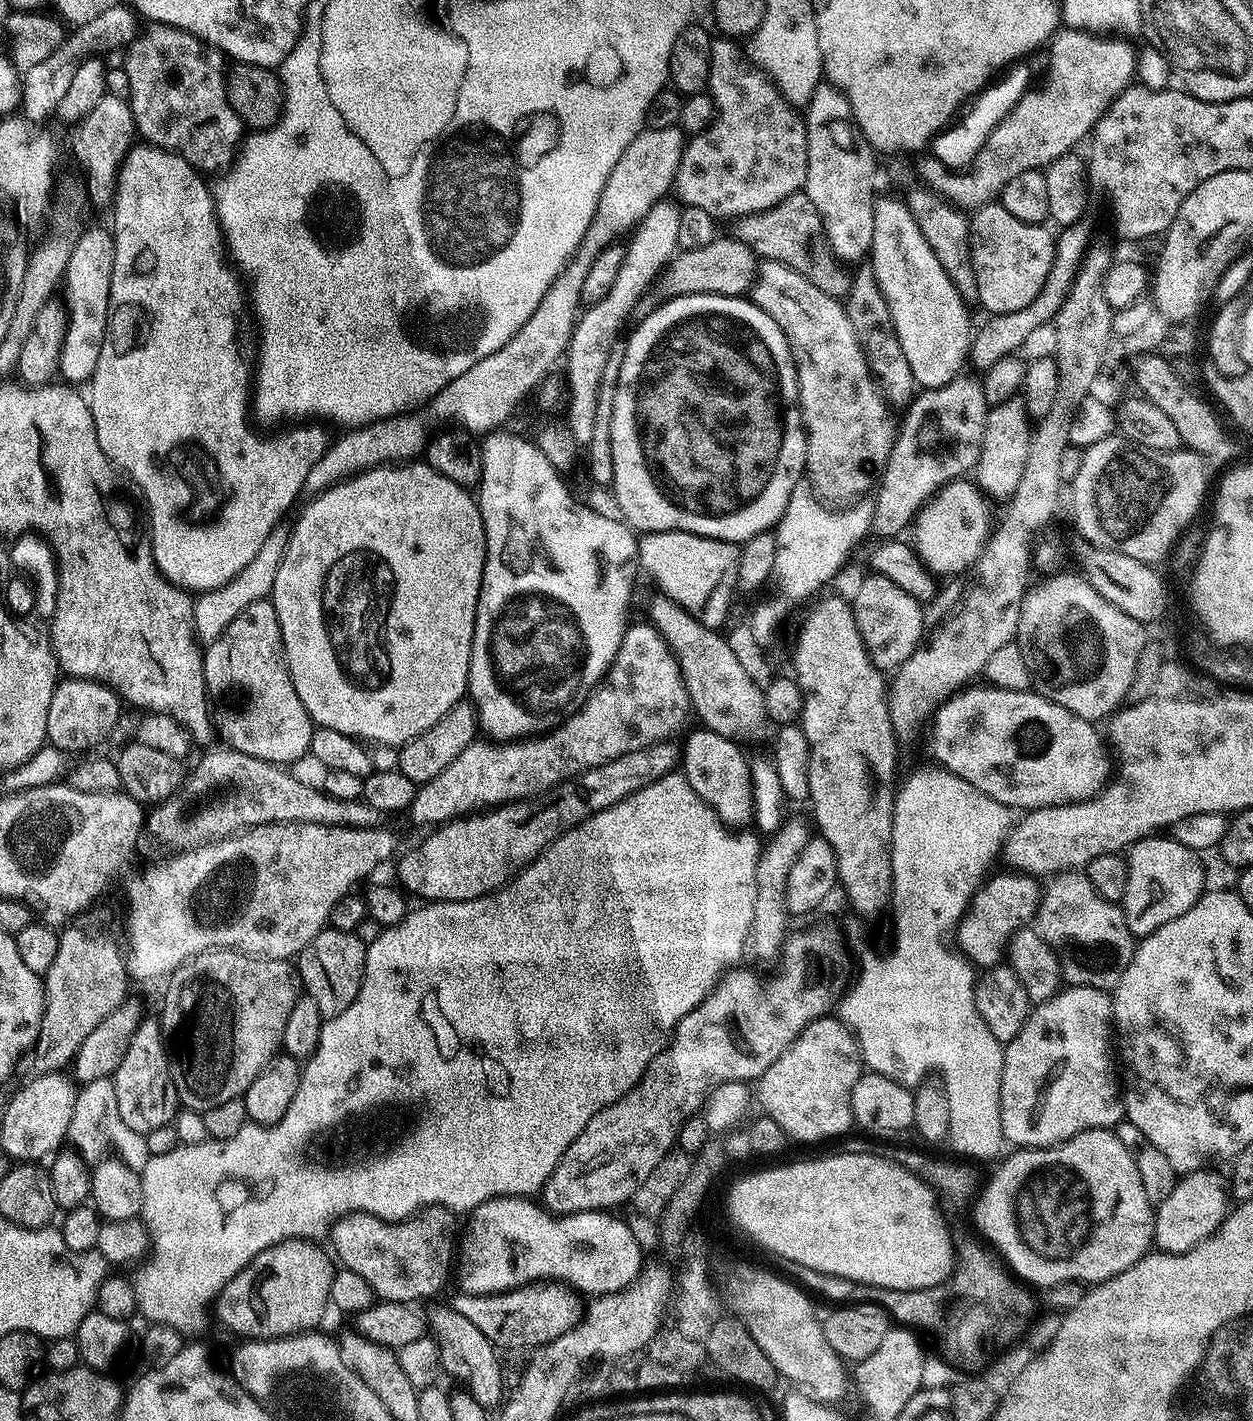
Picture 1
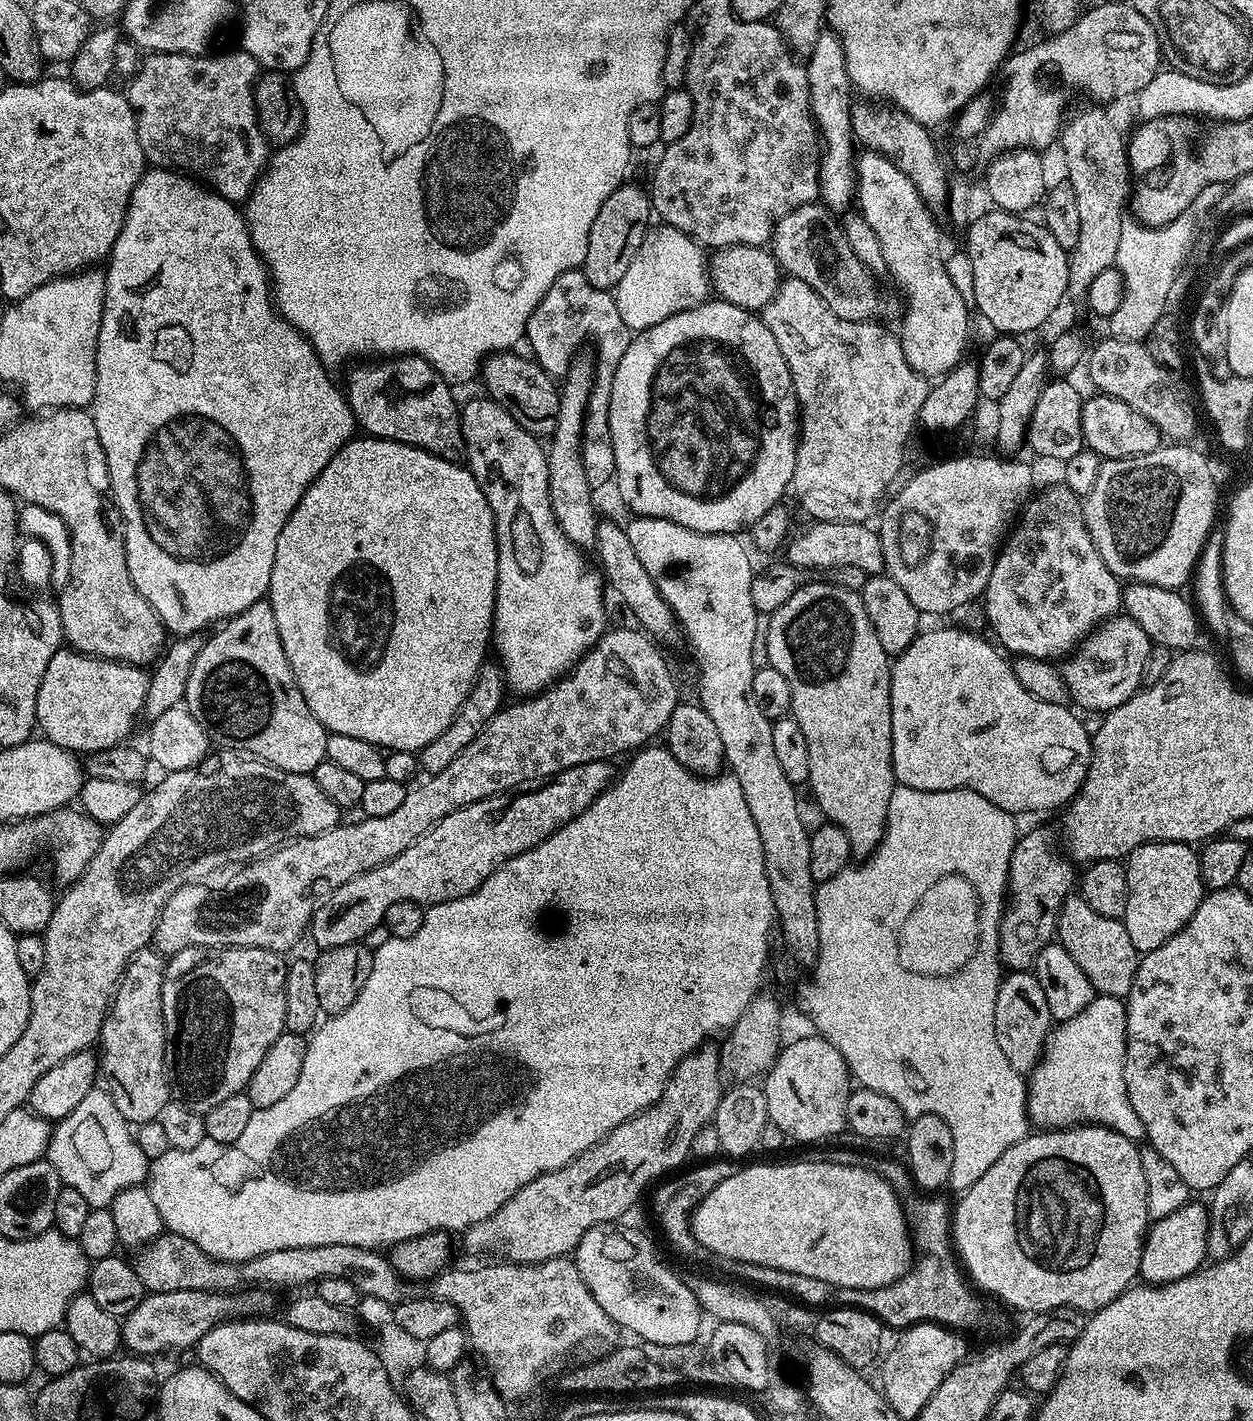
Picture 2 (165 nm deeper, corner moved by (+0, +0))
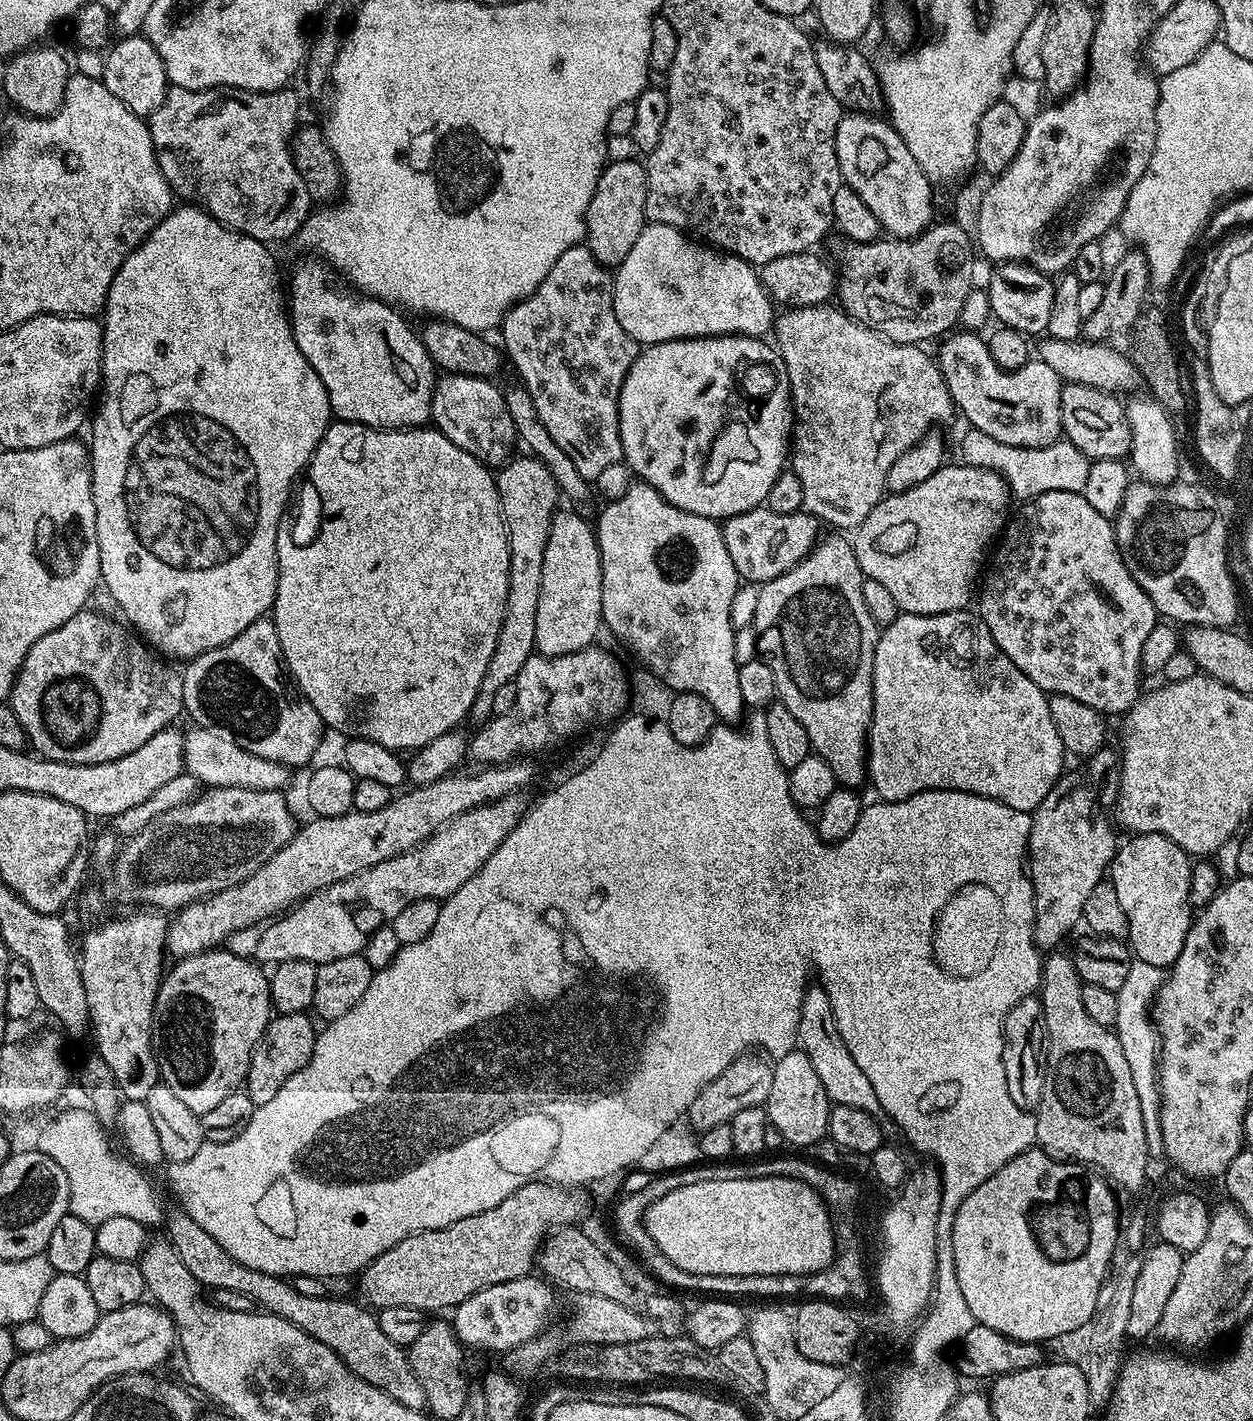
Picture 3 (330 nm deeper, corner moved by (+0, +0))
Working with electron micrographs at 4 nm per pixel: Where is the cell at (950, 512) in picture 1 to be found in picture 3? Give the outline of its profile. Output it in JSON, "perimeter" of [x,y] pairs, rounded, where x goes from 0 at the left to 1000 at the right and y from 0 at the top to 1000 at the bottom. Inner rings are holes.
{"perimeter":[[[769,325],[762,326],[754,326],[753,329],[742,334],[739,339],[733,339],[733,342],[726,345],[706,348],[699,354],[698,359],[691,362],[691,367],[683,371],[678,377],[687,403],[694,408],[704,410],[719,431],[726,433],[748,433],[770,430],[775,422],[777,424],[787,392],[806,365],[806,347],[803,338],[796,332]]]}

